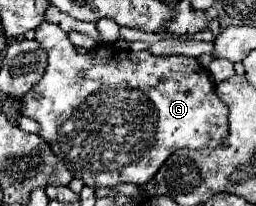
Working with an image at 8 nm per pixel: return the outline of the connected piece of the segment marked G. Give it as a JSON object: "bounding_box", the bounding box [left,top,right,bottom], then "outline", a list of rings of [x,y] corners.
{"bounding_box":[20,22,228,188],"outline":[[[42,22],[38,28],[36,28],[36,42],[40,44],[40,48],[48,54],[48,66],[46,66],[46,72],[42,76],[42,80],[22,96],[22,102],[20,102],[20,112],[32,120],[36,120],[40,124],[40,130],[38,130],[38,136],[44,138],[54,156],[58,156],[66,168],[74,174],[74,178],[82,178],[86,186],[90,188],[102,188],[102,186],[118,186],[122,182],[130,182],[130,184],[138,184],[138,186],[144,186],[146,182],[150,182],[154,178],[154,174],[158,172],[158,168],[166,162],[166,158],[176,152],[178,148],[194,148],[194,150],[200,150],[200,148],[214,148],[218,144],[222,144],[222,140],[226,138],[226,132],[228,132],[228,112],[226,112],[226,104],[222,104],[212,88],[212,82],[210,82],[210,76],[206,72],[206,68],[198,66],[196,58],[188,58],[188,56],[154,56],[150,52],[134,52],[134,50],[122,50],[114,44],[98,44],[94,46],[92,50],[88,50],[86,54],[80,54],[76,52],[76,48],[72,46],[72,42],[68,40],[66,32],[62,28],[58,28],[56,24],[50,24],[50,22]]]}

